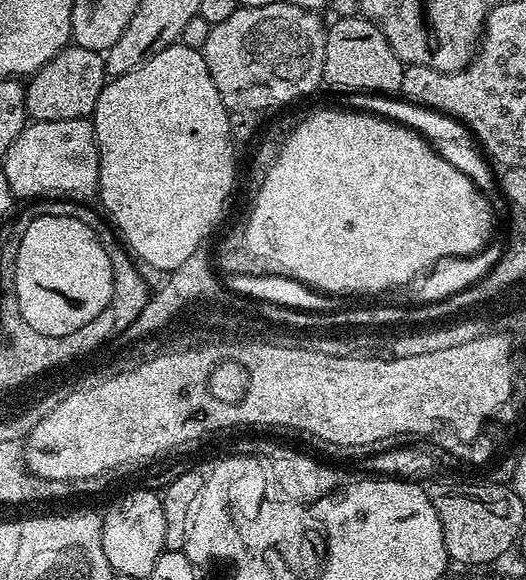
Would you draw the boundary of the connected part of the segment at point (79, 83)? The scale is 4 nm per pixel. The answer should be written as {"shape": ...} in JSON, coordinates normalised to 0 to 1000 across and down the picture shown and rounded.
{"shape":[[[129,78],[118,81],[78,121],[48,143],[48,181],[65,210],[131,209],[179,200],[184,167],[205,141],[198,97],[177,84]]]}

